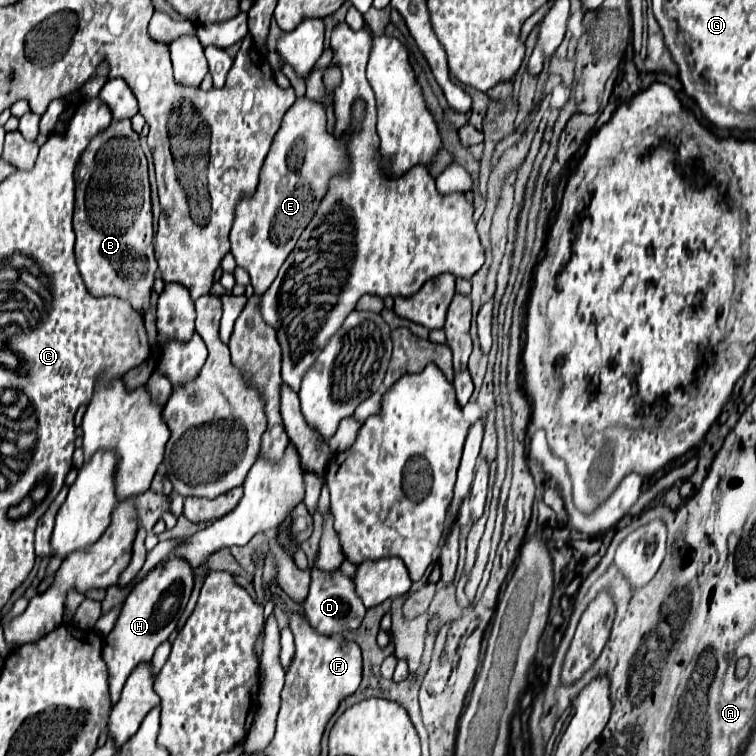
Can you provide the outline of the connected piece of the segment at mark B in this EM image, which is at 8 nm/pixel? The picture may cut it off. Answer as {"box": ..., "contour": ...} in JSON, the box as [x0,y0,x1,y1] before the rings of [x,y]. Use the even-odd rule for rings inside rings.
{"box":[76,120,156,314],"contour":[[[114,120],[84,150],[76,166],[76,264],[92,296],[118,296],[146,314],[156,278],[148,164],[130,120]]]}

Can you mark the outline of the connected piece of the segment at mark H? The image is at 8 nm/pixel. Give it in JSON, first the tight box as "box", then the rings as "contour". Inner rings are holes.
{"box":[102,556,194,704],"contour":[[[170,556],[164,562],[160,562],[156,568],[148,572],[148,576],[138,582],[132,592],[128,594],[122,612],[118,616],[118,622],[114,630],[106,636],[106,646],[102,650],[104,662],[108,664],[110,674],[110,698],[112,704],[118,702],[122,686],[130,672],[140,664],[152,658],[154,650],[172,634],[176,628],[190,592],[194,588],[194,568],[188,564],[188,560],[180,560],[180,556]]]}

